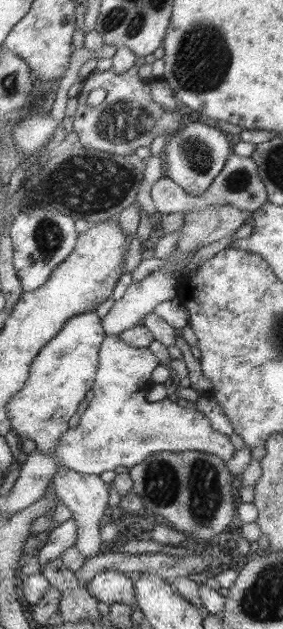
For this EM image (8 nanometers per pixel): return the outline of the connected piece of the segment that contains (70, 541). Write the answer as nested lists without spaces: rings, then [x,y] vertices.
[[[70,518],[57,528],[53,529],[47,543],[38,552],[38,562],[40,564],[41,573],[44,566],[54,558],[62,558],[63,553],[76,544],[78,539],[78,526],[75,520]]]

